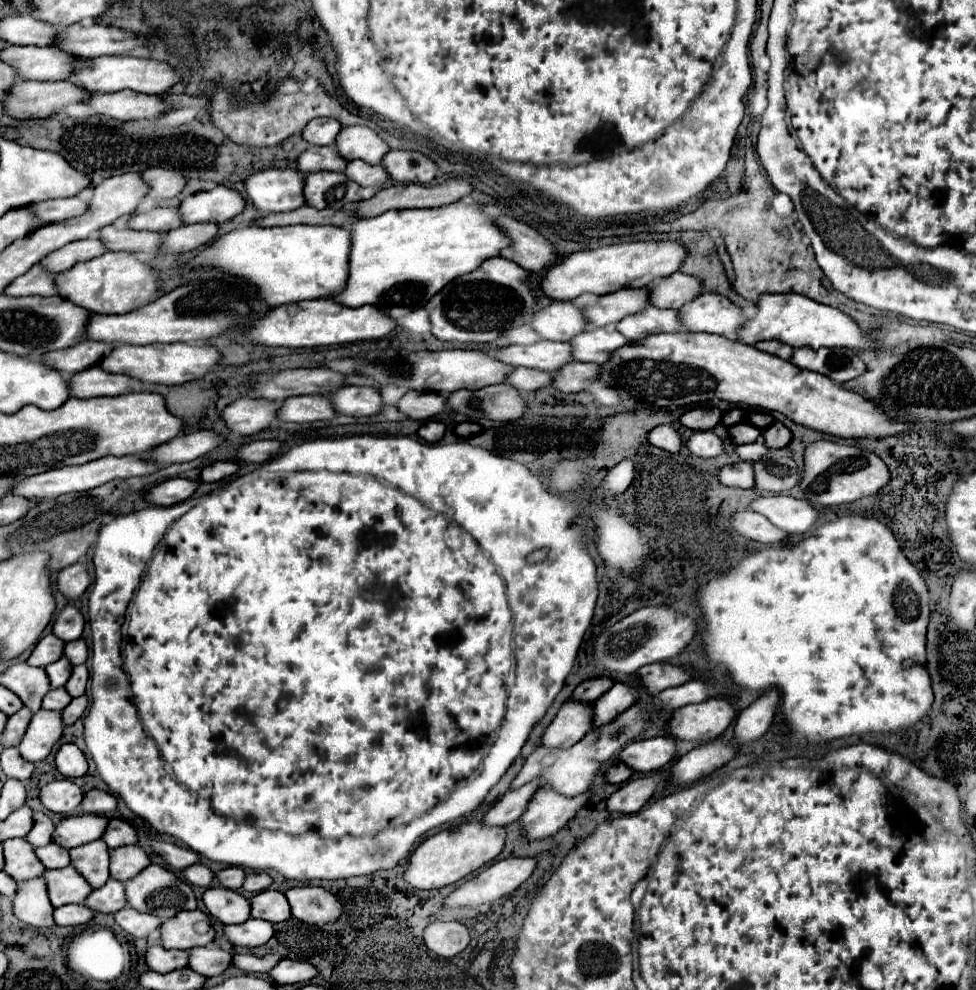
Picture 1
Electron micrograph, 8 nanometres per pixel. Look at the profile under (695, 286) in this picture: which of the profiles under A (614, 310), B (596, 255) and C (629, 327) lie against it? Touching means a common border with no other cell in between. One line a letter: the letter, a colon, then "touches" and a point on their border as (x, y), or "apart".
A: touches (650, 295)
B: touches (669, 275)
C: touches (664, 307)

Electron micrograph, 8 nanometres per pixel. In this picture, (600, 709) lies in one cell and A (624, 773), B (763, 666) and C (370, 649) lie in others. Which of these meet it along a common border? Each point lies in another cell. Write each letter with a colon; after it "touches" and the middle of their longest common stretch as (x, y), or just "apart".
A: apart
B: apart
C: apart

